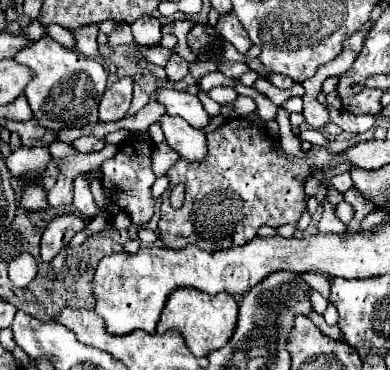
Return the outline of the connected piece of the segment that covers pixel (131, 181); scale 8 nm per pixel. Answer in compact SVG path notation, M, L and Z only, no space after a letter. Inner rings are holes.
M130 136L126 142L122 142L116 156L102 164L102 186L104 186L104 192L108 194L108 198L118 208L124 208L132 216L134 224L144 226L154 214L154 198L150 194L152 184L156 180L156 176L150 168L152 146L148 142L136 142L136 154L132 156L132 138L138 138L138 136Z

